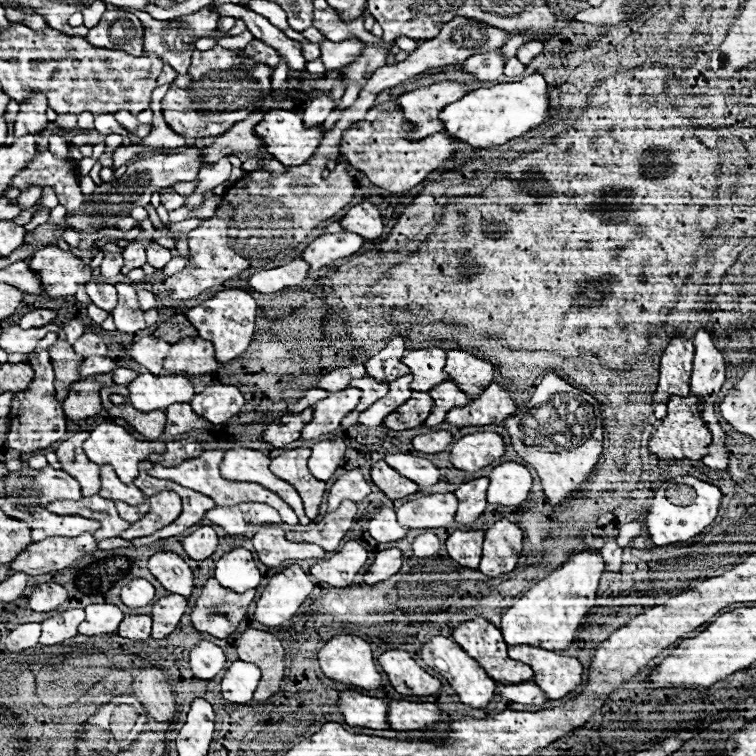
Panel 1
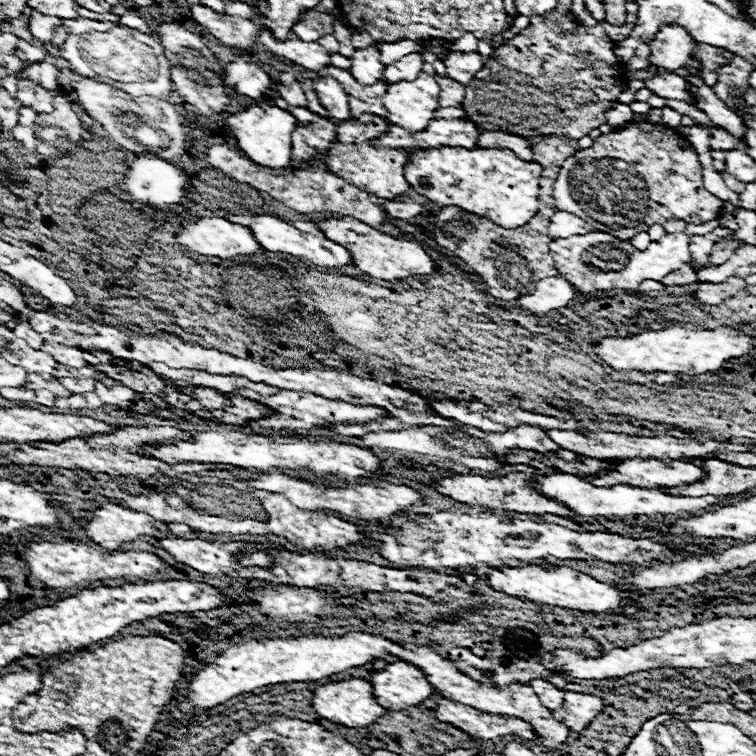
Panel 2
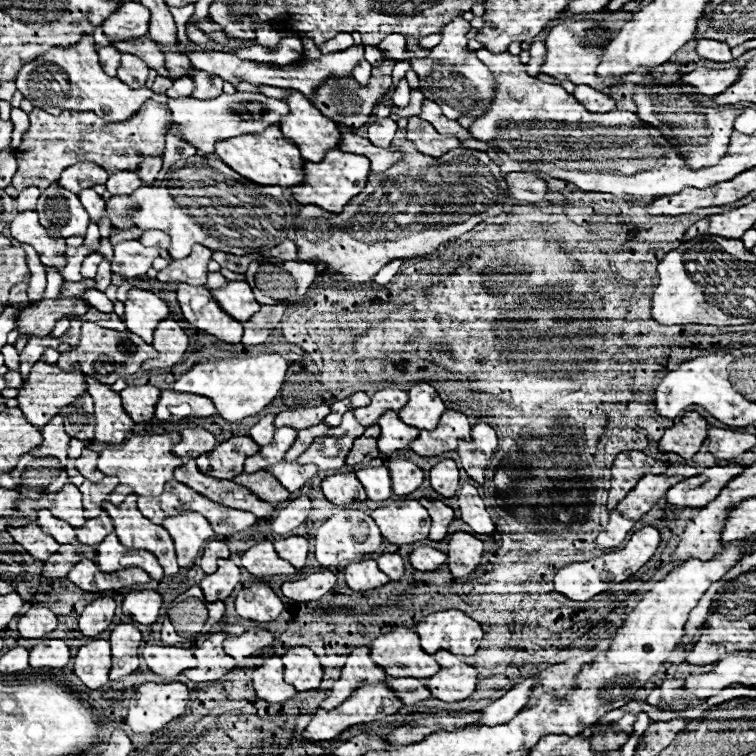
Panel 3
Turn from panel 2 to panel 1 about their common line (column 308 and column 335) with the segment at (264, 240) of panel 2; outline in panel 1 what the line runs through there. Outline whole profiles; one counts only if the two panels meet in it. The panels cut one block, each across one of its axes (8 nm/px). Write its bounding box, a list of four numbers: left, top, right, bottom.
[302,232,364,274]

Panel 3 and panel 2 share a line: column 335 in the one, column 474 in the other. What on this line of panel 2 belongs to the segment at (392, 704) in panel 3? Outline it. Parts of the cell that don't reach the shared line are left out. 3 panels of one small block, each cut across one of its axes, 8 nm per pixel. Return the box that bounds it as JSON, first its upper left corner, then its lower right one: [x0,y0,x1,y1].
[436,698,536,740]

